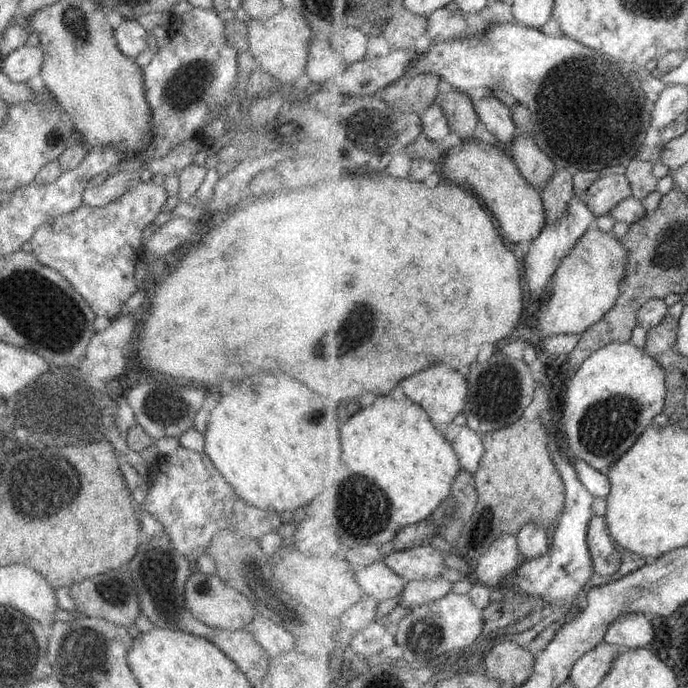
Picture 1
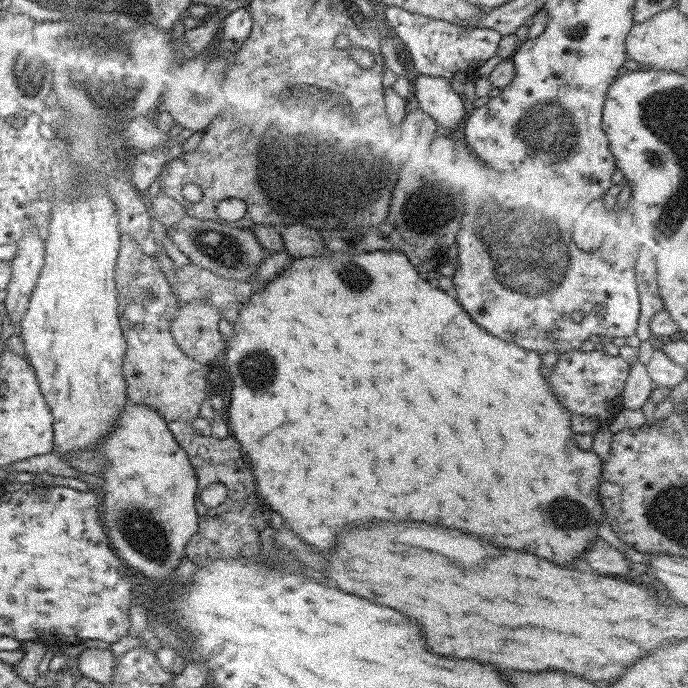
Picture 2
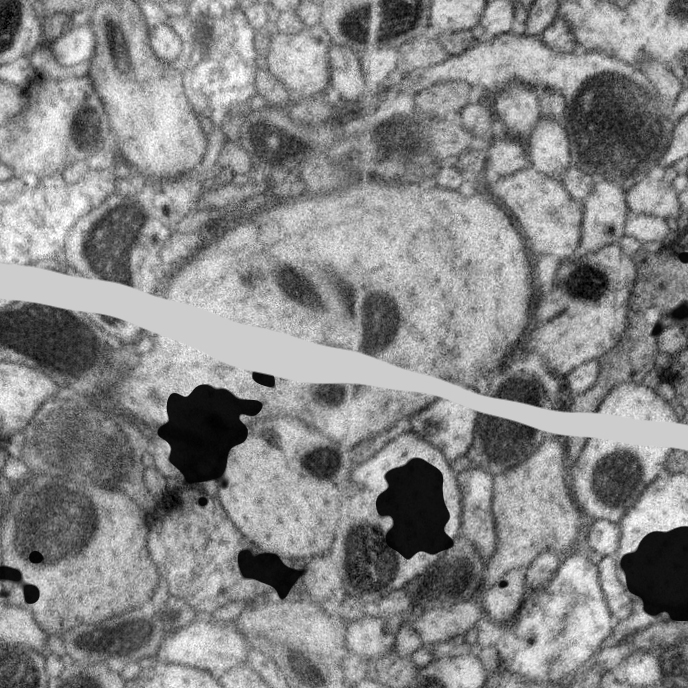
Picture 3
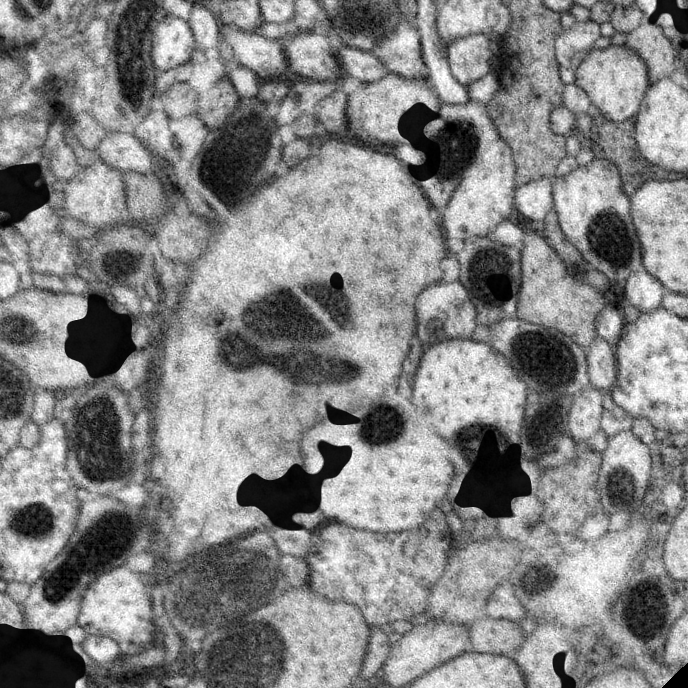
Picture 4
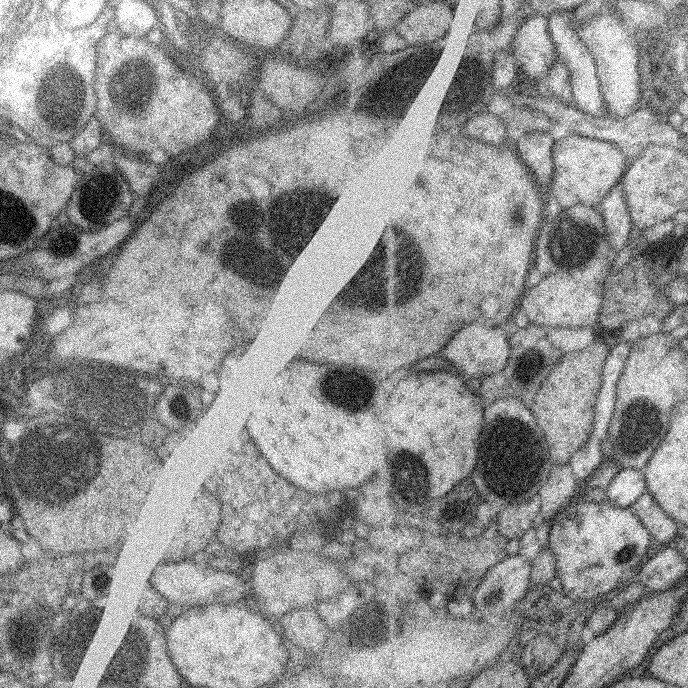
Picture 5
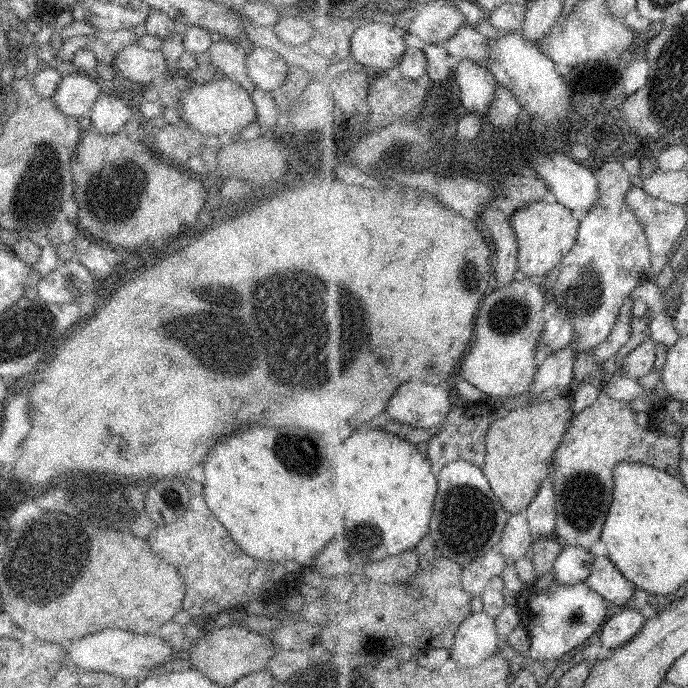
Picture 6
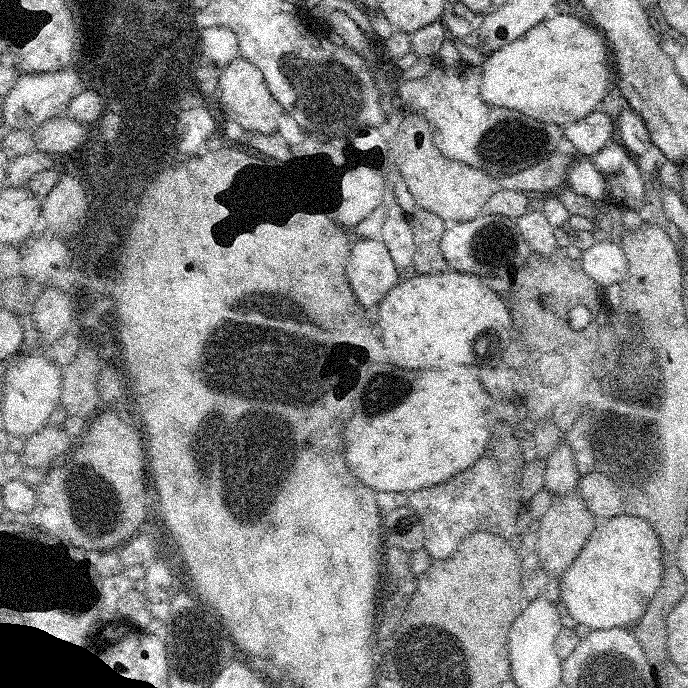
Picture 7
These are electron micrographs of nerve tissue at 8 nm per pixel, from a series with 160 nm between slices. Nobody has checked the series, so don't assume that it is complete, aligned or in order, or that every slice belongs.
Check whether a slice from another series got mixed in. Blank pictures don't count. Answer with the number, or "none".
2

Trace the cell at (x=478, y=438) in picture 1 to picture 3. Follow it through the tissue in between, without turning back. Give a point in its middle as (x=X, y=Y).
(x=478, y=489)

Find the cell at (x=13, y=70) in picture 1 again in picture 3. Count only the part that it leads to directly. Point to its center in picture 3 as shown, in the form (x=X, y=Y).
(x=75, y=46)

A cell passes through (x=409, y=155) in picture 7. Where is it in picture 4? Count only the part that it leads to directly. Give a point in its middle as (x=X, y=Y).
(x=551, y=295)

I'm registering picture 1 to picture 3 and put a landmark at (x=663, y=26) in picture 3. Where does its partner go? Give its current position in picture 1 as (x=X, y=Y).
(x=627, y=9)

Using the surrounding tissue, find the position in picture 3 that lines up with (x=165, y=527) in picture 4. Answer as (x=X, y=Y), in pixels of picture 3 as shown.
(x=92, y=365)

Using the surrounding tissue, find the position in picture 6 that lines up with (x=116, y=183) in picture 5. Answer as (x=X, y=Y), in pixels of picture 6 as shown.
(x=93, y=272)

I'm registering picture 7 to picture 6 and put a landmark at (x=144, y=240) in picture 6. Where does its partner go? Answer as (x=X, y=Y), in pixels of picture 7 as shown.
(x=143, y=485)

